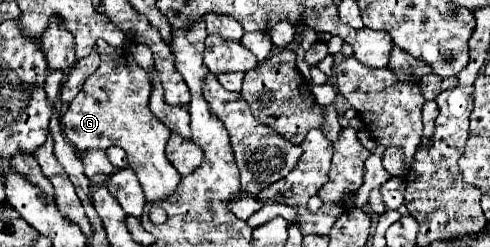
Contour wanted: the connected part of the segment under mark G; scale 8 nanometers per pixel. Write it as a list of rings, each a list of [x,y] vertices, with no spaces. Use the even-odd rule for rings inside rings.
[[[97,41],[95,47],[101,63],[63,115],[63,133],[77,151],[107,149],[109,145],[125,149],[129,167],[139,177],[145,199],[163,201],[175,193],[181,177],[165,157],[171,131],[161,121],[155,121],[155,115],[149,111],[151,81],[147,71],[135,63],[129,49],[115,49],[105,41]]]

